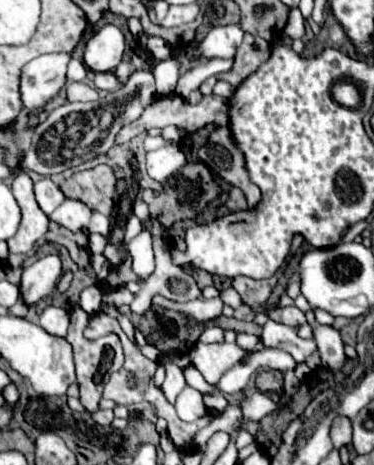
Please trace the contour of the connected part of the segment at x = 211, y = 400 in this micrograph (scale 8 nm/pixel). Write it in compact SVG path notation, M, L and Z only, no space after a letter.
M205 393L203 395L203 401L205 401L205 407L207 409L213 409L213 411L223 411L227 407L227 399L219 393Z

